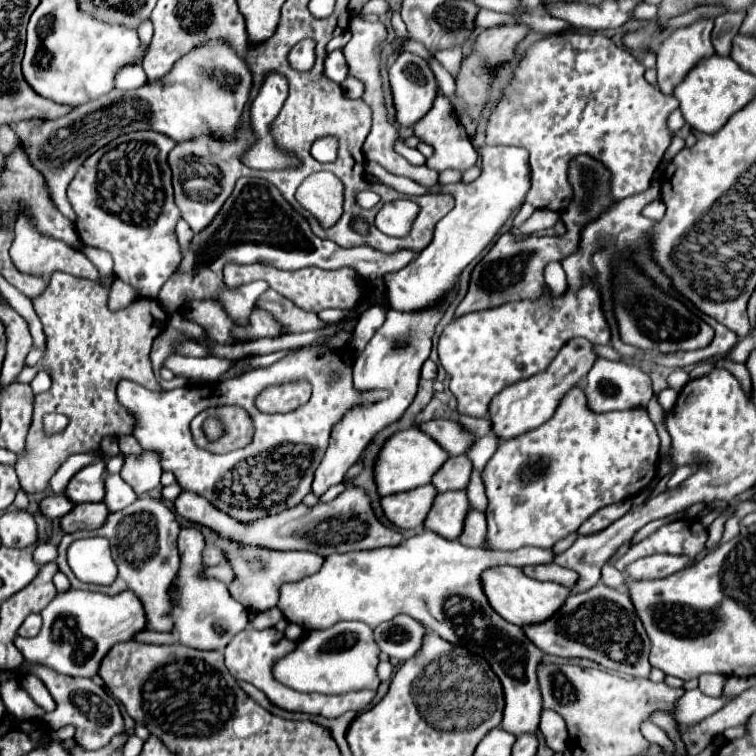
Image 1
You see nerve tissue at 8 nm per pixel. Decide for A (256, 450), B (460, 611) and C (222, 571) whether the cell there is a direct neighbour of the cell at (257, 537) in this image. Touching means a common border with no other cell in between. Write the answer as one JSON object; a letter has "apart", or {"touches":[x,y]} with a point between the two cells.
{"A":{"touches":[231,515]},"B":{"touches":[366,549]},"C":"apart"}

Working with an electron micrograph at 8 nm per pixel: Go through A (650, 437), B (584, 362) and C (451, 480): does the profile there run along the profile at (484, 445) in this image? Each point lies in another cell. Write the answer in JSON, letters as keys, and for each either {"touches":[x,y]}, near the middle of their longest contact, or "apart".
{"A":{"touches":[490,458]},"B":{"touches":[496,435]},"C":{"touches":[470,461]}}

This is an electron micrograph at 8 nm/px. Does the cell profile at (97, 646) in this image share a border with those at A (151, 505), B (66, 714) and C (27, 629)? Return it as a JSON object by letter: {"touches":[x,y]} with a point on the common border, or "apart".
{"A":{"touches":[115,595]},"B":{"touches":[56,671]},"C":{"touches":[37,633]}}

